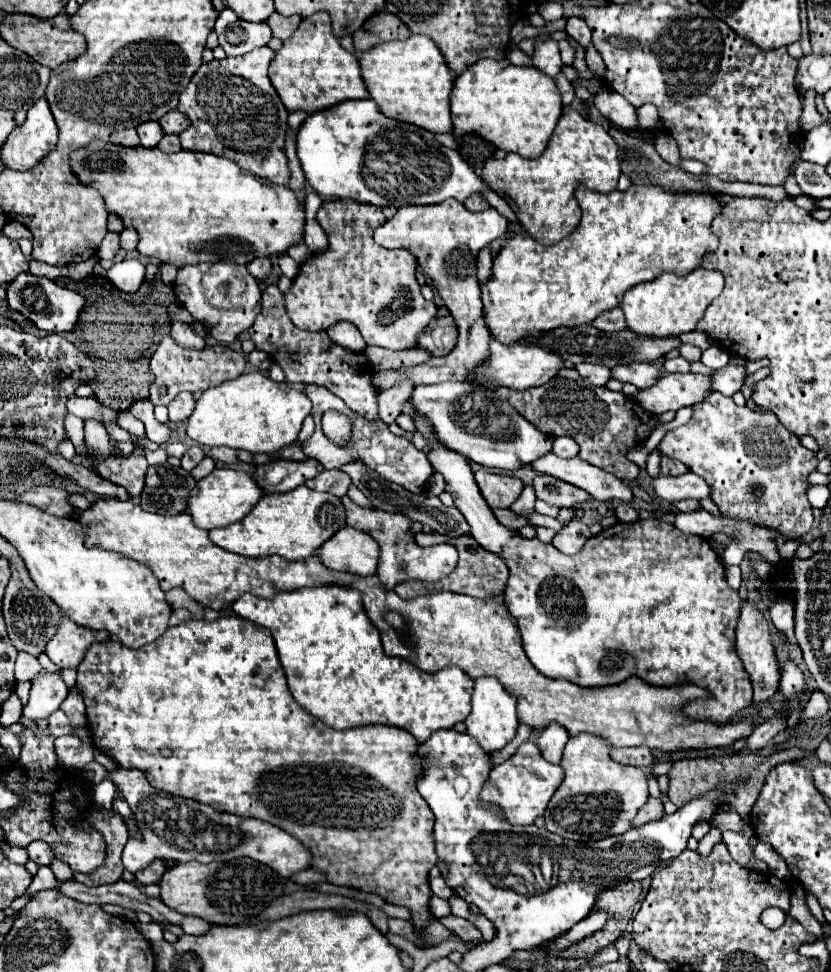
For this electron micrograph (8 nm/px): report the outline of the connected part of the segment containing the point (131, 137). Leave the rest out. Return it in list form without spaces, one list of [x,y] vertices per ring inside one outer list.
[[[122,129],[122,131],[114,131],[110,135],[110,143],[124,145],[124,147],[136,147],[136,145],[140,145],[140,137],[136,135],[134,129]]]

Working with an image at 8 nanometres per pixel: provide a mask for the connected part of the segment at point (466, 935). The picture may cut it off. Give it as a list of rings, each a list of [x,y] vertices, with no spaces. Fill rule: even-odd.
[[[448,915],[448,917],[440,917],[438,919],[446,929],[450,929],[454,935],[462,937],[462,939],[468,939],[468,941],[482,941],[482,935],[480,931],[466,919],[462,917],[456,917],[456,915]]]

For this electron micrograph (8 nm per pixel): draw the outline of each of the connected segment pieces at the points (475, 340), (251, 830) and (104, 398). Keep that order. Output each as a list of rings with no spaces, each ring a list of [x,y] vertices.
[[[446,199],[444,203],[436,203],[436,205],[400,207],[392,219],[388,219],[384,225],[380,225],[374,231],[374,239],[382,247],[388,247],[388,249],[402,247],[416,255],[424,273],[430,275],[434,287],[438,289],[440,297],[450,309],[460,333],[456,347],[452,349],[452,353],[444,357],[434,357],[428,363],[408,367],[408,369],[400,367],[400,369],[390,369],[390,371],[376,371],[372,375],[372,383],[378,391],[390,389],[392,385],[404,379],[412,381],[414,385],[464,381],[468,371],[472,371],[480,361],[486,359],[490,331],[486,329],[484,319],[482,319],[482,299],[480,299],[480,287],[476,281],[476,257],[482,247],[502,237],[506,229],[508,229],[506,217],[500,215],[494,207],[472,213],[464,207],[464,203],[456,199]]]
[[[92,761],[88,763],[88,767],[82,769],[82,775],[92,785],[110,779],[120,791],[120,795],[128,801],[134,817],[144,819],[144,839],[126,843],[122,853],[124,869],[128,869],[130,873],[148,867],[154,859],[176,859],[182,863],[184,861],[212,863],[212,861],[228,861],[234,857],[252,857],[254,861],[272,867],[278,875],[292,877],[294,873],[308,869],[312,863],[312,853],[286,831],[254,817],[236,817],[232,813],[214,811],[210,805],[198,803],[194,799],[174,797],[166,791],[152,787],[138,769],[126,771],[118,767],[108,771],[104,765]]]
[[[88,275],[80,281],[68,281],[68,287],[86,297],[84,311],[72,333],[64,333],[80,351],[88,353],[96,361],[96,383],[92,385],[96,399],[114,409],[126,411],[138,399],[148,399],[148,387],[152,383],[152,371],[148,367],[152,353],[160,339],[170,333],[168,305],[176,297],[172,285],[166,285],[160,277],[144,281],[136,293],[120,293],[106,277]]]

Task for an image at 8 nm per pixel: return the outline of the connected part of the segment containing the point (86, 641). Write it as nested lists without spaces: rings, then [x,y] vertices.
[[[66,615],[56,627],[56,635],[46,645],[46,655],[58,667],[78,667],[84,659],[88,647],[98,641],[106,641],[110,637],[108,631],[96,631],[82,625],[76,625]]]

